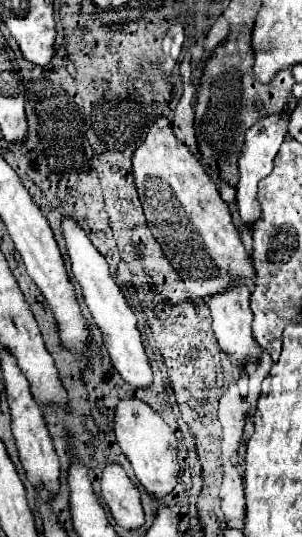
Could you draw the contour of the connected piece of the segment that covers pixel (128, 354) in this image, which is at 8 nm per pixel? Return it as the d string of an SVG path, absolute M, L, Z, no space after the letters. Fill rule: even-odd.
M65 215L61 221L61 233L63 233L65 245L67 245L67 253L69 253L69 261L71 261L71 273L75 277L75 281L81 285L83 301L85 301L87 309L91 311L95 325L101 329L103 345L107 347L107 351L111 355L113 367L133 387L147 387L151 383L153 375L151 375L151 367L147 363L147 355L145 355L145 349L141 343L141 335L137 331L137 319L135 319L131 307L127 305L121 289L113 281L105 257L95 249L95 245L89 241L87 233L79 227L79 223L75 219Z

